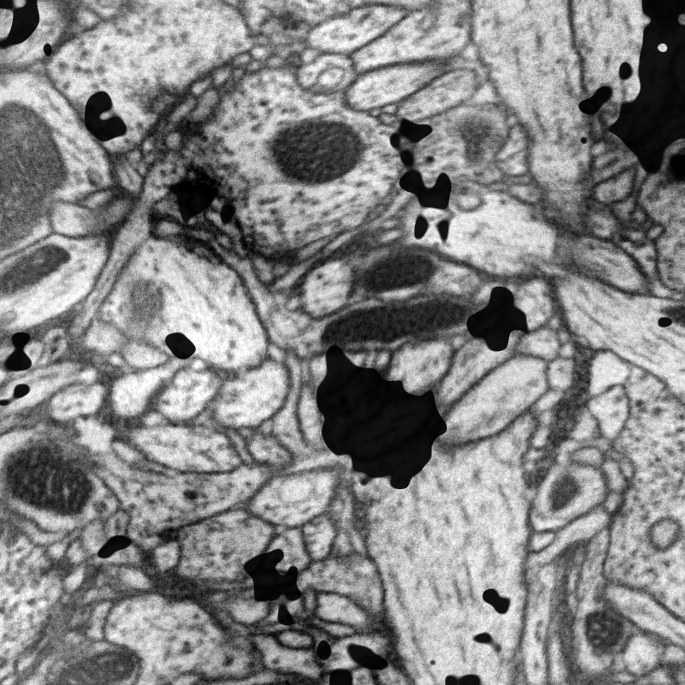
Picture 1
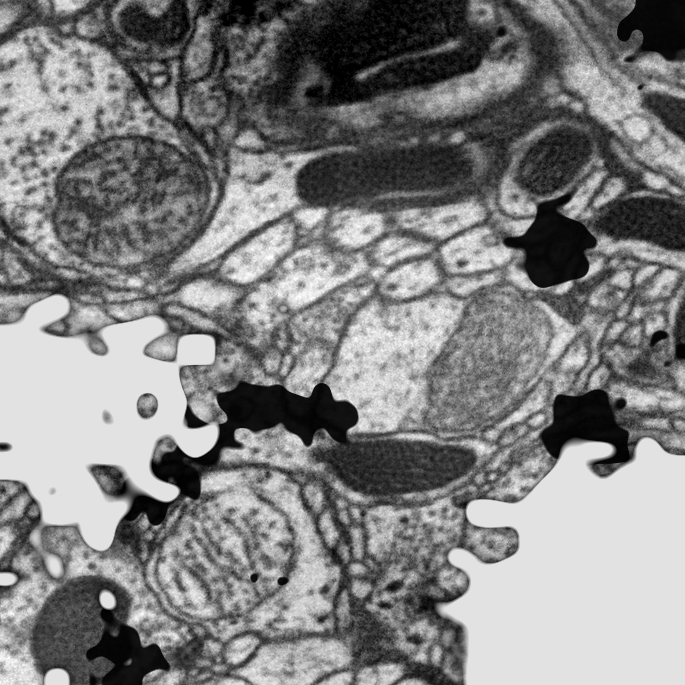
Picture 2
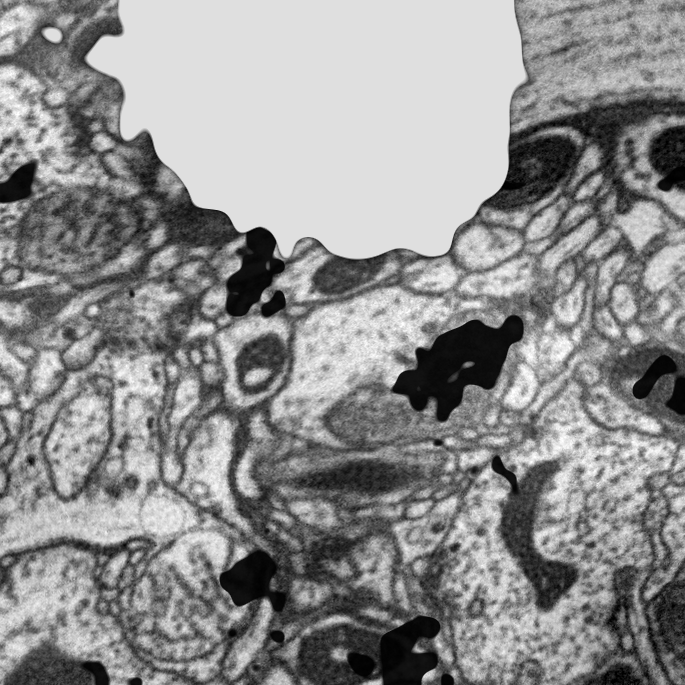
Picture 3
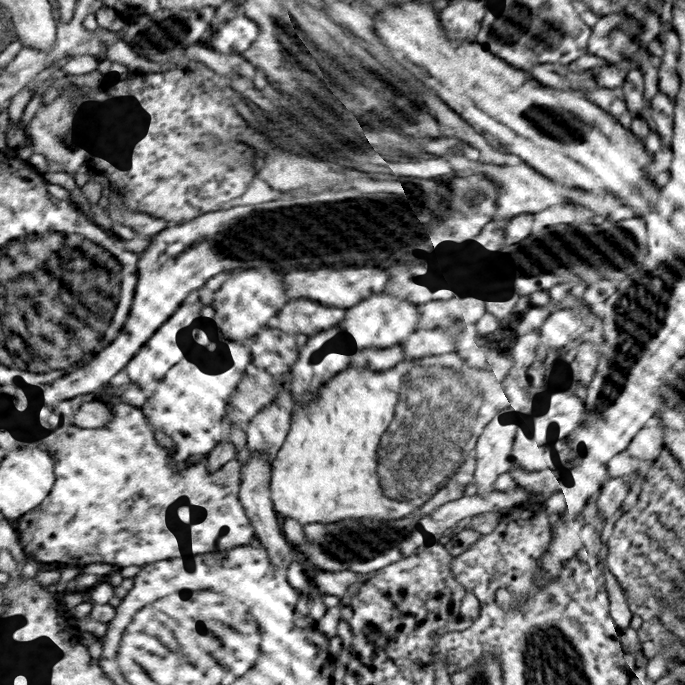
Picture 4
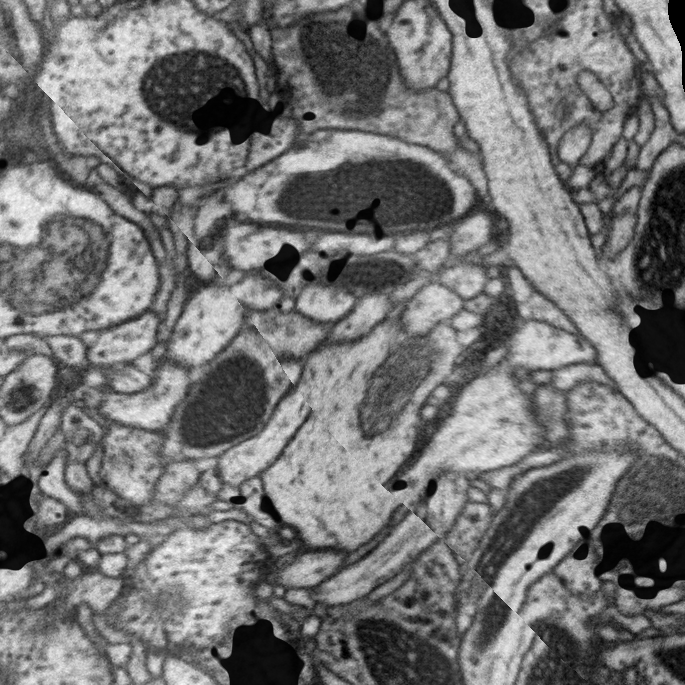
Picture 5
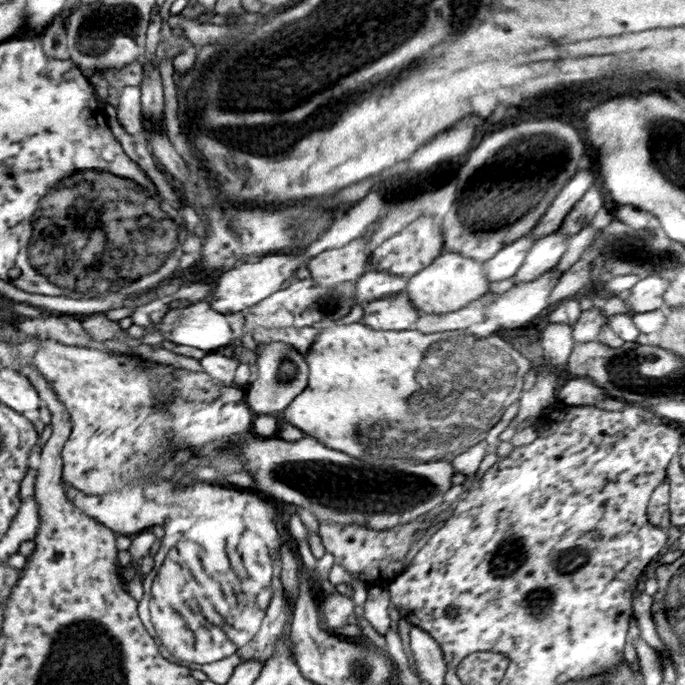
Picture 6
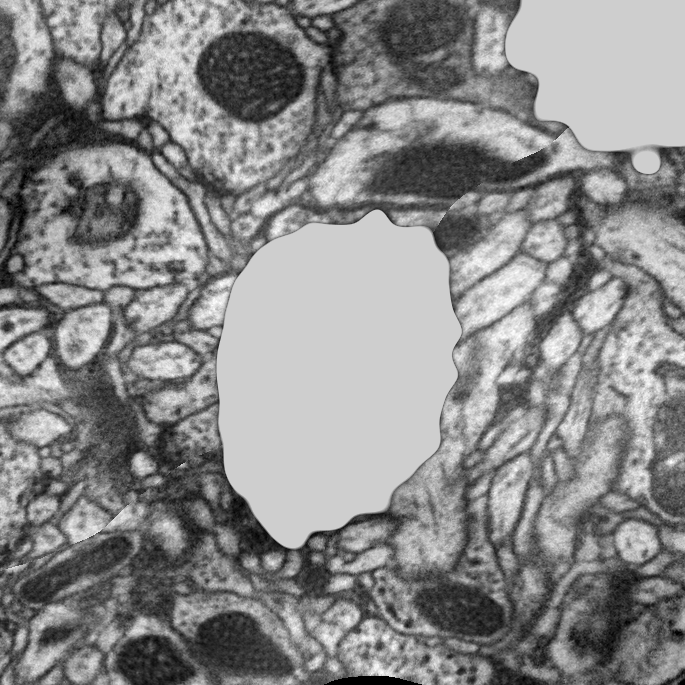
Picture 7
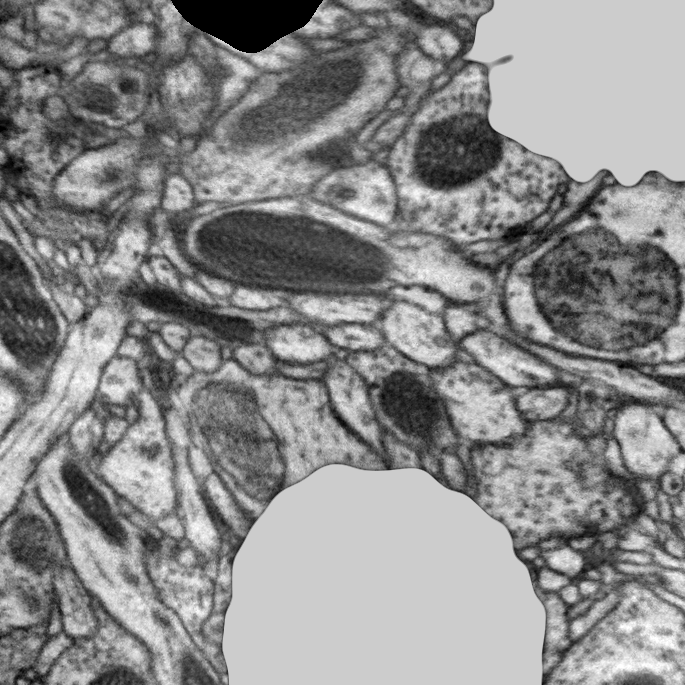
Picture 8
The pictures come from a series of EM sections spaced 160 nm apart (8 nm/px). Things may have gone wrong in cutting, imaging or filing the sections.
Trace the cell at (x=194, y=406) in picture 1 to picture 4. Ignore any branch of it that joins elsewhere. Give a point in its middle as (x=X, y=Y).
(x=170, y=346)

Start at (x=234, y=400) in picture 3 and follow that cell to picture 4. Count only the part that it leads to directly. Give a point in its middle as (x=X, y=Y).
(x=254, y=493)

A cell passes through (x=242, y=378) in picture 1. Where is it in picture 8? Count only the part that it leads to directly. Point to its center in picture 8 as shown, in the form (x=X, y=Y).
(x=417, y=334)

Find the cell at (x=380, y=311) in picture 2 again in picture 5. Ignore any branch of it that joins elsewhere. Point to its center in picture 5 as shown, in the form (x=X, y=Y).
(x=328, y=480)

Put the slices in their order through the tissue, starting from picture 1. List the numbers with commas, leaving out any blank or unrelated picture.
1, 7, 5, 8, 4, 2, 6, 3

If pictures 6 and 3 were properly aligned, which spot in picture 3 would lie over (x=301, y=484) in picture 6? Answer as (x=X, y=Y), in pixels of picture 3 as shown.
(x=290, y=490)

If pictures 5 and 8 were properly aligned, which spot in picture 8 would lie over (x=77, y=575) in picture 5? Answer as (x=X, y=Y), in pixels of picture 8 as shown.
(x=579, y=586)

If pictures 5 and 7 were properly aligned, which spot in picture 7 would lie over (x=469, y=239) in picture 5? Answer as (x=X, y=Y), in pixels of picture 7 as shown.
(x=566, y=194)

